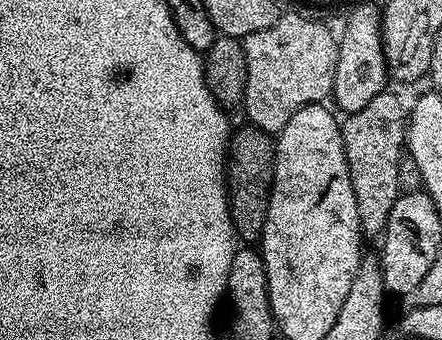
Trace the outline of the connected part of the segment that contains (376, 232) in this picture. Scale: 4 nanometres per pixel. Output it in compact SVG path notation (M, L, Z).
M392 91L375 95L363 111L355 111L344 118L341 138L347 155L351 187L355 191L361 232L366 238L380 238L387 227L387 215L402 192L399 167L407 149L407 109Z

